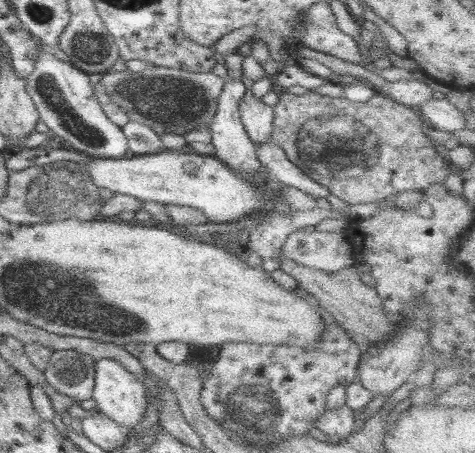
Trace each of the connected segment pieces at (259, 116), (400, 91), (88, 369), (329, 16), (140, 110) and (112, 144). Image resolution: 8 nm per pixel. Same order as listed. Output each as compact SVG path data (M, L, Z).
M246 90L244 92L244 97L240 100L238 104L238 112L240 112L240 118L250 140L256 144L264 144L271 140L271 134L273 131L273 118L274 112L273 108L267 106L258 97L252 95L252 90Z
M413 78L388 82L386 87L380 87L376 90L395 102L415 109L426 105L433 98L433 90L426 83Z
M75 350L53 352L49 365L43 371L46 382L59 393L73 400L93 398L95 359Z
M317 3L303 13L302 46L336 56L352 64L363 65L357 43L341 32L328 3Z
M157 66L146 72L133 70L104 73L100 83L114 104L118 104L130 121L145 124L164 135L182 135L211 124L218 112L218 98L222 94L224 79L209 73L188 72L184 69L169 69Z
M45 47L38 51L34 70L25 78L26 93L34 101L39 119L65 140L66 147L103 159L124 158L129 149L125 134L102 111L88 76L72 63L56 58L54 52Z

